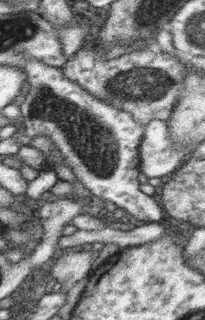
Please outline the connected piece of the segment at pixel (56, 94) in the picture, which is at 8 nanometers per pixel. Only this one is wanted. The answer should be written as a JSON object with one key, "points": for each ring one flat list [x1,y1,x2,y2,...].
{"points":[[32,59,24,68,29,91,21,102,27,137,44,135,62,153,76,179,92,195,123,208,128,216,141,222,158,221,162,208,152,196,140,191,139,147,145,126,138,124,132,115,118,110,113,104,96,98,79,84,65,76,61,67,53,67]]}

